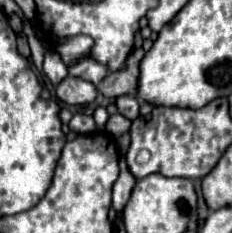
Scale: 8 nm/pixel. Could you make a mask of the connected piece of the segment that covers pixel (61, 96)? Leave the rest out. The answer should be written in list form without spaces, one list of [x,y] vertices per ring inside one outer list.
[[[68,75],[56,87],[56,95],[58,95],[58,101],[62,101],[64,105],[88,105],[96,99],[98,91],[90,81]]]

